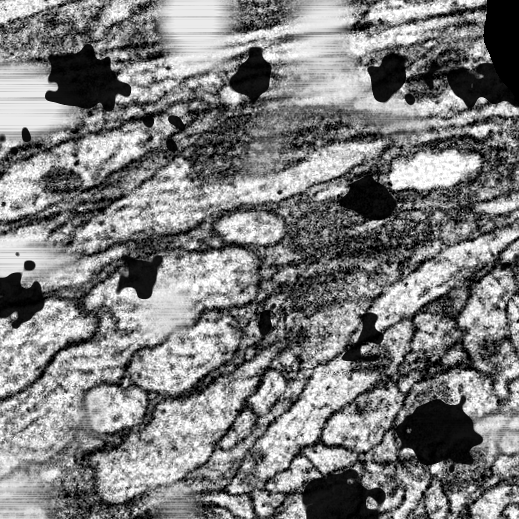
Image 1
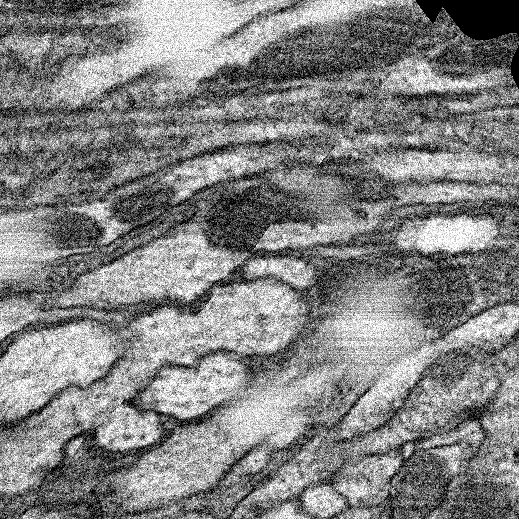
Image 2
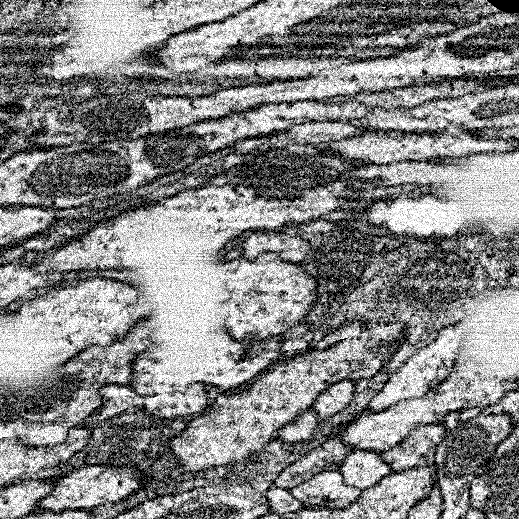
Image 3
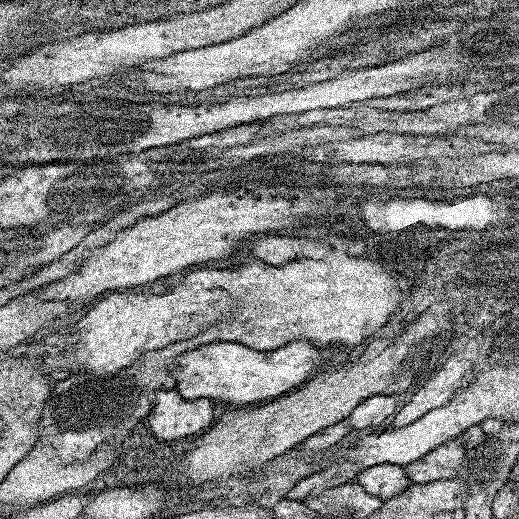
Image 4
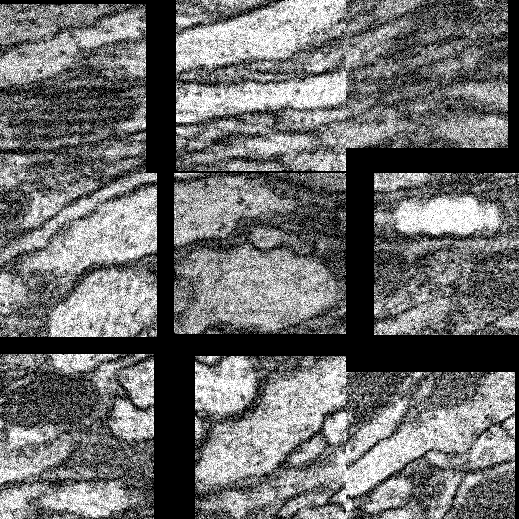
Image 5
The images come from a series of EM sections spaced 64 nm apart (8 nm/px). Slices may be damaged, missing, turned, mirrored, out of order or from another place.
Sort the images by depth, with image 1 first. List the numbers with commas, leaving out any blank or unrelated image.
1, 2, 3, 4, 5

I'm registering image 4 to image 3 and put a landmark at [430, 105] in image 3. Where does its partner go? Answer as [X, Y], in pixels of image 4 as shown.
[442, 107]

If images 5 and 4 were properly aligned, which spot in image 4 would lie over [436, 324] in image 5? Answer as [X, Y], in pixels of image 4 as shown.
[456, 317]

